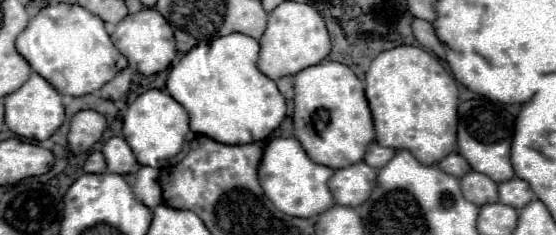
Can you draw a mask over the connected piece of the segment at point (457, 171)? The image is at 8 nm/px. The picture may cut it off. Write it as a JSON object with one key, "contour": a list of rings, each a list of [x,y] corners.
{"contour":[[[451,153],[451,155],[447,155],[443,161],[437,163],[437,167],[439,167],[441,171],[453,175],[453,177],[459,177],[459,179],[461,179],[467,171],[471,171],[467,159],[463,159],[459,153]]]}

